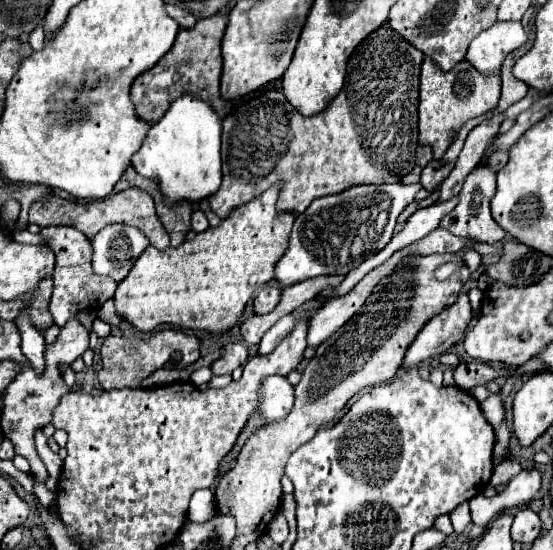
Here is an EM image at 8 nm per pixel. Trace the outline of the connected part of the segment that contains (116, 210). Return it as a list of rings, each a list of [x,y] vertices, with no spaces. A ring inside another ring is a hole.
[[[126,188],[122,192],[106,196],[102,200],[88,200],[88,202],[86,200],[68,200],[68,198],[58,198],[58,196],[44,198],[44,200],[38,200],[30,206],[28,224],[38,224],[40,228],[72,226],[86,236],[96,236],[108,224],[128,224],[128,226],[138,228],[150,240],[150,244],[154,248],[166,250],[170,246],[170,238],[168,238],[164,226],[160,224],[160,220],[156,216],[152,196],[140,188]]]

